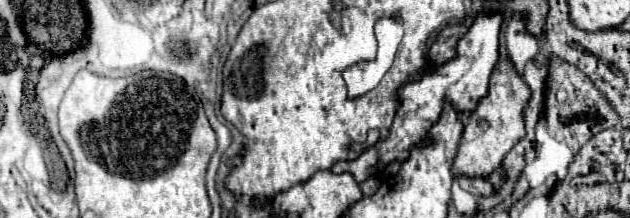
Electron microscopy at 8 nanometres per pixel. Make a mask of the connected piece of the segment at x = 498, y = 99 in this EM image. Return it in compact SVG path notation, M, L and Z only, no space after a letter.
M501 31L499 39L499 61L491 73L489 81L489 93L479 99L475 111L471 111L463 137L459 141L459 153L453 163L453 175L461 177L489 177L495 169L501 167L503 157L525 137L525 109L531 99L531 91L527 83L517 75L515 65L511 63L507 49L505 49L505 39Z

